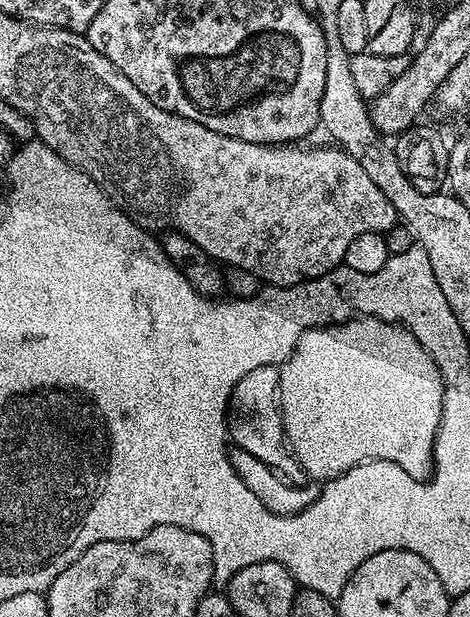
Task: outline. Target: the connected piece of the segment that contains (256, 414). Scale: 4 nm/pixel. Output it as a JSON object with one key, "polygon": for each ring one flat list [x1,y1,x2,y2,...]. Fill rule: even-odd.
{"polygon":[[262,365,252,369,244,377,240,377,235,385,233,405,246,415,236,421,230,430,230,436,235,447,250,452,252,456,278,473,283,481,294,486,301,486,308,480,307,474,298,464,288,449,287,438,284,435,284,425,281,422,278,409,280,387,280,369,274,365]]}

